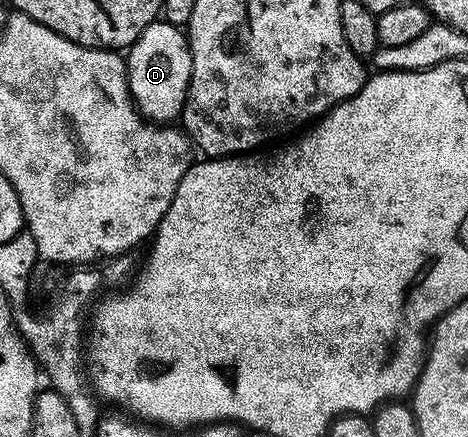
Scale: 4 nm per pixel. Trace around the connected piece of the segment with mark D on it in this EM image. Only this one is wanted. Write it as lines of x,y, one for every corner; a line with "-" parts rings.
163,19
151,21
126,53
128,89
140,116
152,123
172,123
183,114
192,74
192,56
183,28

